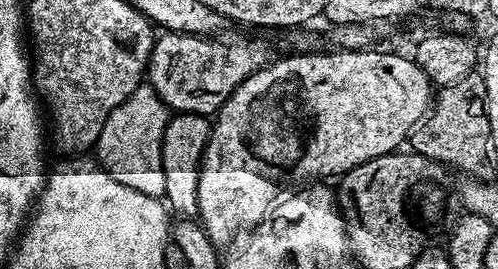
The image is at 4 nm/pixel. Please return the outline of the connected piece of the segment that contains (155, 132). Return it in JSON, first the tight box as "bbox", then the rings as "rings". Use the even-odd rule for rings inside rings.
{"bbox":[96,85,172,199],"rings":[[[149,85],[137,87],[116,110],[104,121],[104,129],[96,144],[97,162],[120,185],[144,193],[153,199],[162,199],[164,189],[164,165],[162,164],[162,138],[166,122],[172,118],[171,112],[162,102],[154,88]]]}

